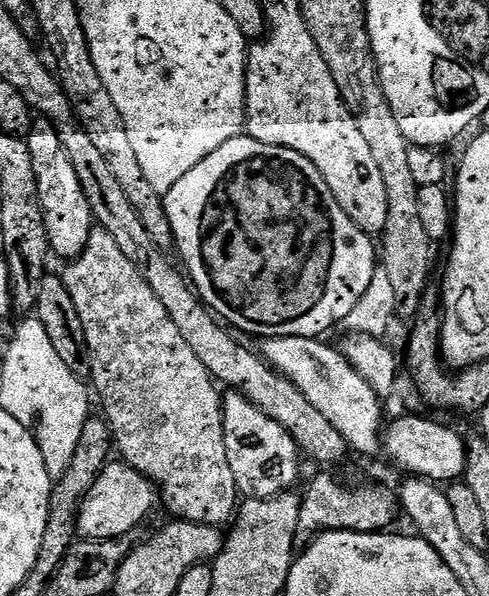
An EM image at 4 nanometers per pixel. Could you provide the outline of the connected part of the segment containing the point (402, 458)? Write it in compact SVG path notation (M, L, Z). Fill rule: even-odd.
M401 416L398 420L390 419L383 432L383 456L389 459L397 468L409 472L410 477L422 480L431 480L438 486L457 482L465 475L467 467L467 450L465 449L466 437L460 436L453 428L440 424L437 420L428 420L425 416Z

